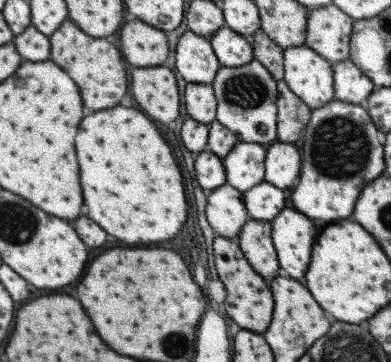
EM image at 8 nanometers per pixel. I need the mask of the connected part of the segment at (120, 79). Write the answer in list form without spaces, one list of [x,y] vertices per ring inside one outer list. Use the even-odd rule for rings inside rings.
[[[69,19],[63,21],[59,29],[54,30],[48,39],[51,44],[49,60],[55,62],[59,68],[63,68],[77,84],[85,108],[103,110],[103,108],[117,106],[117,102],[127,90],[127,78],[125,78],[121,54],[113,44],[101,38],[89,38],[87,34],[77,30],[77,26]]]

